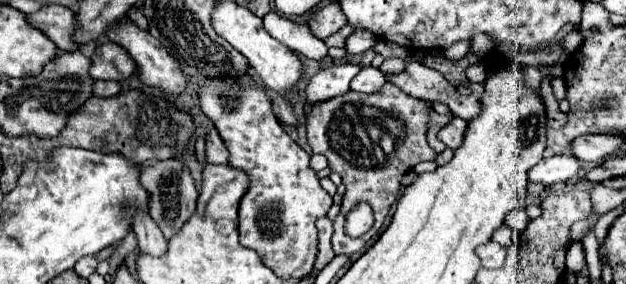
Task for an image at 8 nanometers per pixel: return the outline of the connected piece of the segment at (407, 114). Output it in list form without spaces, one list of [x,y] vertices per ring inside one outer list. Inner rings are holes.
[[[386,83],[378,93],[348,91],[312,107],[306,121],[308,145],[312,147],[312,153],[322,153],[328,157],[330,169],[340,173],[346,185],[342,209],[334,221],[332,249],[336,255],[352,255],[360,251],[366,241],[378,233],[392,203],[398,199],[402,177],[422,161],[436,161],[436,151],[426,141],[428,123],[430,103],[406,95],[392,83]],[[390,141],[394,143],[392,151],[388,151]],[[382,143],[388,147],[384,149]],[[356,203],[368,203],[376,219],[372,231],[364,233],[362,237],[350,237],[344,229],[346,215],[356,207]]]

